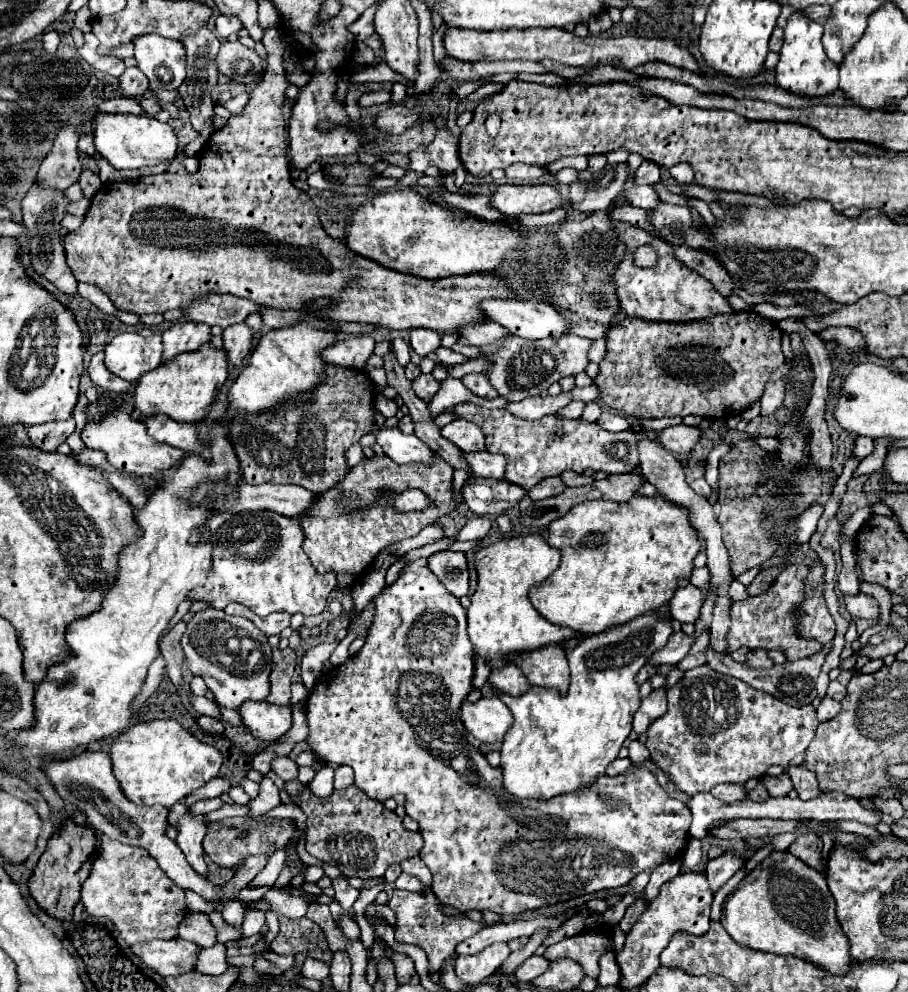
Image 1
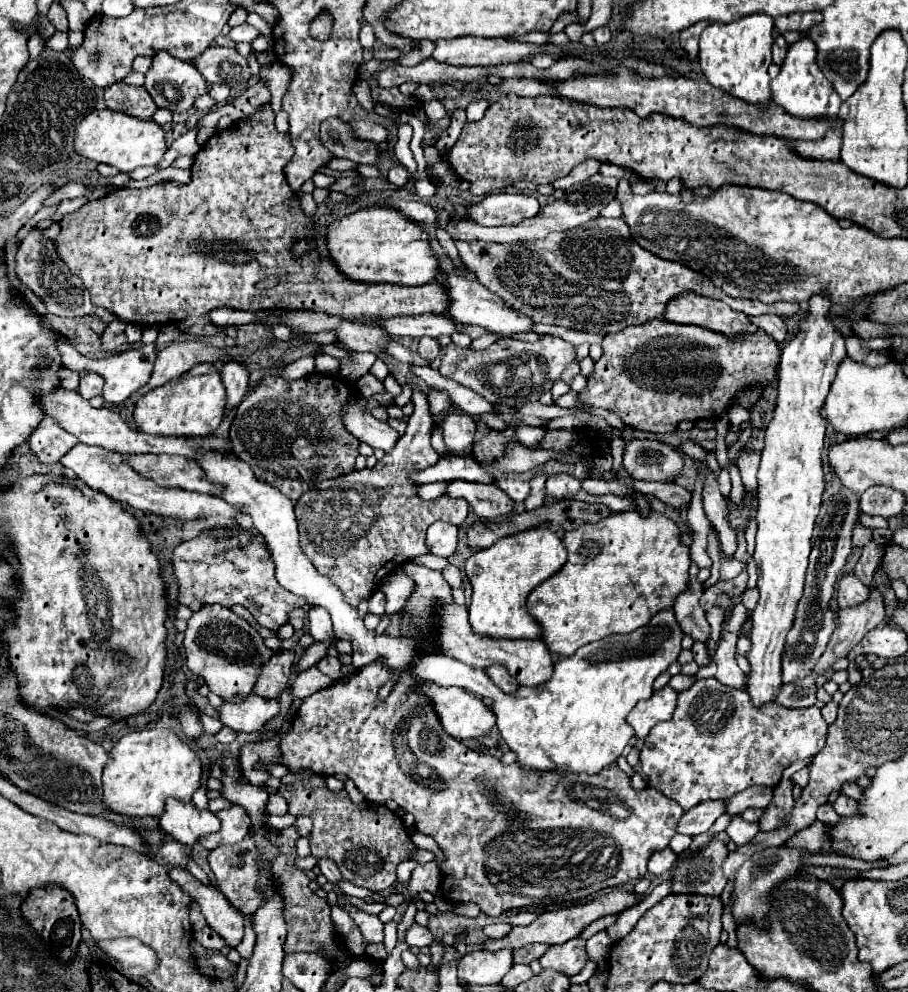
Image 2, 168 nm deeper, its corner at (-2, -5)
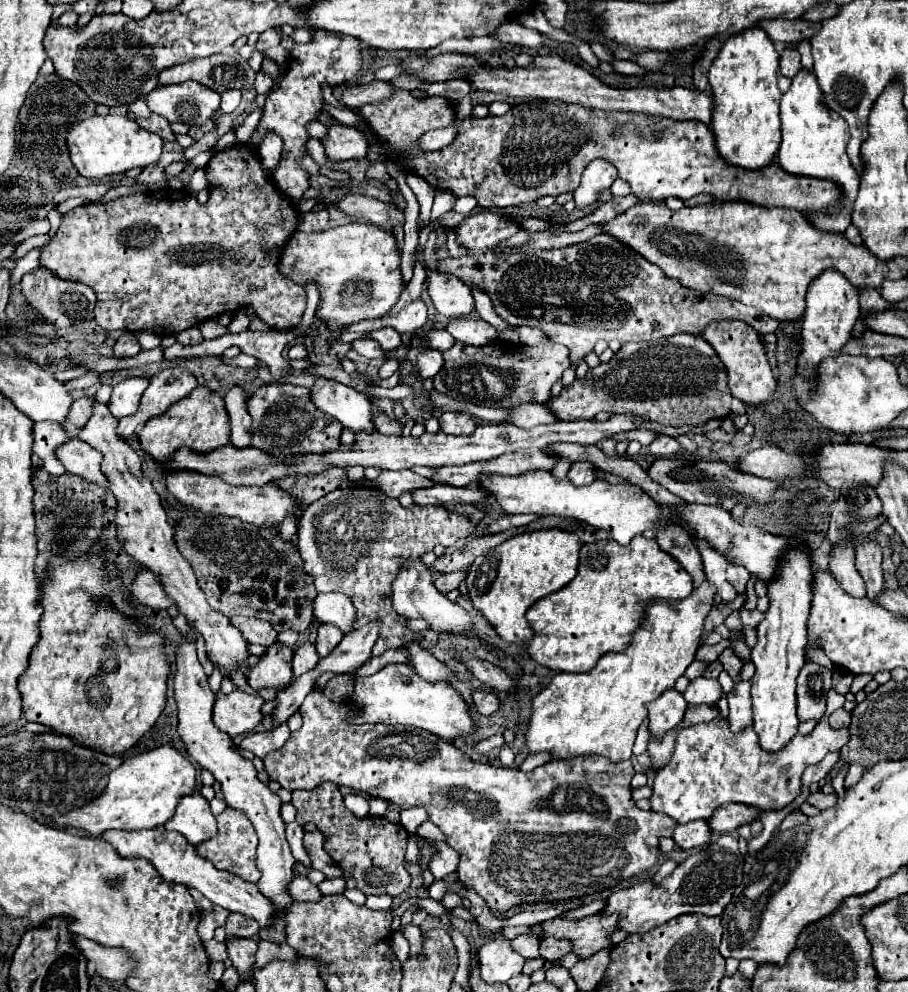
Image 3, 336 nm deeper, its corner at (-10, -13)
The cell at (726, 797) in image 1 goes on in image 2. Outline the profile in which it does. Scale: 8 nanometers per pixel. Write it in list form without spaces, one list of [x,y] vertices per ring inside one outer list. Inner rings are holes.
[[[722,799],[704,801],[684,813],[684,817],[678,825],[678,833],[690,835],[690,837],[706,833],[714,825],[714,821],[724,813],[726,813],[726,803]]]

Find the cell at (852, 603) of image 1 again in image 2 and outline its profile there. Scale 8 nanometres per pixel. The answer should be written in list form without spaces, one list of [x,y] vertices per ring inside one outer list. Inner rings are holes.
[[[848,573],[848,575],[840,577],[838,587],[836,587],[836,599],[838,599],[840,609],[854,607],[860,601],[866,601],[868,597],[870,597],[870,589],[864,587],[862,581],[854,573]]]

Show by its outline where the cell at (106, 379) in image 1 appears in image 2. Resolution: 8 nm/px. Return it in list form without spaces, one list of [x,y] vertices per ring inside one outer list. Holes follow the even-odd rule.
[[[88,373],[80,379],[80,387],[78,387],[78,393],[84,397],[84,399],[92,399],[96,395],[102,395],[102,389],[104,389],[104,381],[98,373]]]

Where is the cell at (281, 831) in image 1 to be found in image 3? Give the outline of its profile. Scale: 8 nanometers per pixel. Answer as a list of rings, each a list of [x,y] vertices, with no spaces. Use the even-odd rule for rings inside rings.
[[[230,913],[226,921],[226,939],[242,939],[242,937],[254,937],[258,933],[258,925],[250,921],[250,917],[242,917],[240,913]]]

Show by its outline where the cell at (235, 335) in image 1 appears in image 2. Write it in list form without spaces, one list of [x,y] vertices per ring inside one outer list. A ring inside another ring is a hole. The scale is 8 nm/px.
[[[228,361],[220,373],[226,387],[226,403],[228,403],[228,409],[232,409],[242,401],[246,393],[250,371],[248,371],[248,365],[242,361]]]

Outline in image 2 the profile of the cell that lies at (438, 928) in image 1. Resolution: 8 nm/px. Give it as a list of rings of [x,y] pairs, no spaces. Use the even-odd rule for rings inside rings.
[[[494,923],[494,925],[486,925],[482,931],[484,931],[484,935],[488,935],[488,937],[492,937],[492,939],[498,939],[498,937],[508,935],[510,929],[512,929],[512,927],[510,927],[508,923]]]

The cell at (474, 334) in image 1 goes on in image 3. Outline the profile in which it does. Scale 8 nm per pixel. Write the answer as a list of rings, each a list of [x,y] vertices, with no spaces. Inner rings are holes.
[[[386,327],[386,329],[380,329],[380,331],[372,331],[370,337],[376,339],[386,353],[396,349],[402,343],[401,334],[396,329],[392,329],[392,327]]]

